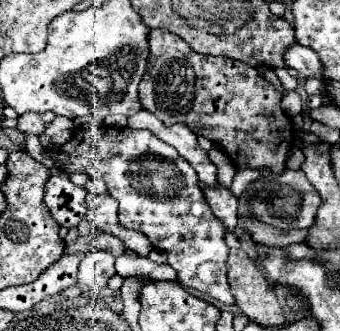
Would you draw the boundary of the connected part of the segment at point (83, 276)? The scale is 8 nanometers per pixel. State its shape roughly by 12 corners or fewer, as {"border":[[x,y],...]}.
{"border":[[89,252],[79,264],[79,286],[61,292],[101,292],[115,276],[115,256]]}

